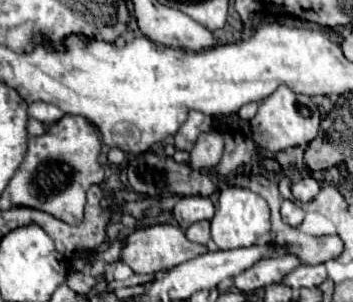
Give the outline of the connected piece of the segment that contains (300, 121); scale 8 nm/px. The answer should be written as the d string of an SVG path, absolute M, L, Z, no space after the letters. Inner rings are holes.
M281 85L275 93L271 93L265 101L261 101L257 115L251 121L251 139L257 147L269 153L283 151L287 147L307 145L317 137L319 131L319 109L311 101L311 97L297 95L289 87Z

